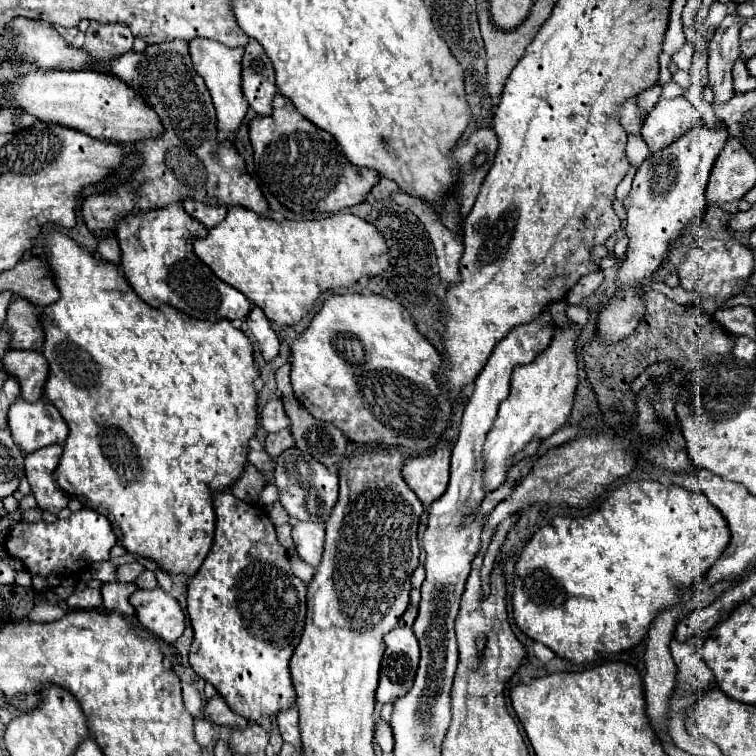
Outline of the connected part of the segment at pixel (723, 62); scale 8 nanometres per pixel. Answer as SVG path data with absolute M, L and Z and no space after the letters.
M726 16L710 42L708 76L714 90L714 104L724 104L732 98L732 66L740 56L740 26L736 16Z

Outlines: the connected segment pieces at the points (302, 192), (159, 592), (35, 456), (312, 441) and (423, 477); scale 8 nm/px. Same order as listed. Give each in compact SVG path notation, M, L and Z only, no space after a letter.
M280 94L274 98L272 116L264 116L264 118L256 116L250 122L250 142L254 148L256 172L264 184L264 188L282 206L286 206L294 214L330 214L330 212L344 210L348 206L356 206L366 198L366 194L372 190L372 186L376 186L376 182L380 180L378 172L374 172L374 170L362 170L362 174L360 174L360 170L348 162L348 158L340 150L340 146L336 144L332 134L320 130L310 120L306 120L294 108L294 104Z
M162 588L136 590L130 596L130 604L136 608L140 624L164 642L176 642L184 632L184 612L180 604Z
M54 444L40 448L26 456L26 478L32 486L32 494L38 502L38 508L58 514L68 506L68 494L58 488L54 482L54 470L58 468L62 456L62 446Z
M284 364L284 366L276 372L276 382L278 382L278 390L280 390L282 398L284 398L284 408L286 408L288 416L290 416L290 420L292 420L290 432L292 432L292 436L294 436L294 440L296 440L296 448L300 448L302 452L308 452L312 458L316 458L318 462L322 462L322 464L328 466L328 468L336 466L336 464L342 460L342 456L346 454L348 438L346 438L336 426L312 418L312 416L308 414L308 410L304 410L304 406L294 398L294 394L292 394L292 384L290 384L290 364Z
M450 446L438 448L432 454L418 456L408 460L402 466L402 476L404 482L412 488L412 492L418 496L418 500L424 506L422 522L428 518L428 506L438 500L448 486L448 476L450 476Z

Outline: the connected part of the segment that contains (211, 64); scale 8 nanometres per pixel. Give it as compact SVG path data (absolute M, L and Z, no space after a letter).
M198 38L190 42L190 56L194 70L204 78L206 88L212 96L212 104L216 108L216 130L218 140L222 142L234 142L236 132L240 128L240 122L244 120L248 112L248 100L242 94L242 54L244 48L228 48L220 42Z

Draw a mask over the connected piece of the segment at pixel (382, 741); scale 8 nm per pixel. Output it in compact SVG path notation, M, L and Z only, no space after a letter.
M378 720L376 732L374 732L374 740L376 740L376 744L380 746L382 752L392 752L392 744L394 744L392 730L390 730L390 726L384 720Z

